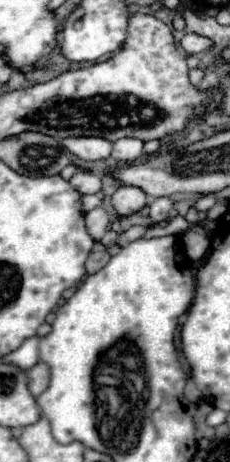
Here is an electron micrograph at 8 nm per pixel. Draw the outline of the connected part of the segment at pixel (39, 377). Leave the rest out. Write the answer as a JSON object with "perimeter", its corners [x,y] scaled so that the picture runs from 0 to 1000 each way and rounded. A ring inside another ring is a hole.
{"perimeter":[[[165,786],[157,794],[139,794],[122,807],[122,842],[148,859],[165,859],[200,838],[209,838],[209,820],[217,820],[217,803],[191,786]]]}

